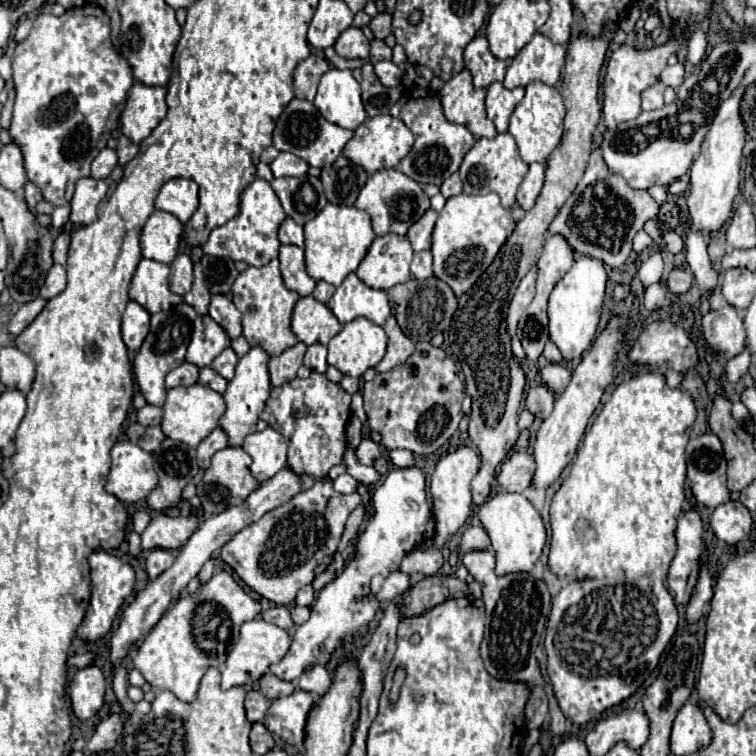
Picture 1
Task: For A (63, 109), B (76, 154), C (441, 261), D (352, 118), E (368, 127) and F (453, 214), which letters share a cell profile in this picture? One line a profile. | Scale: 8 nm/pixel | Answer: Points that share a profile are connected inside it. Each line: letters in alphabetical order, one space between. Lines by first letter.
A B
C F
D
E

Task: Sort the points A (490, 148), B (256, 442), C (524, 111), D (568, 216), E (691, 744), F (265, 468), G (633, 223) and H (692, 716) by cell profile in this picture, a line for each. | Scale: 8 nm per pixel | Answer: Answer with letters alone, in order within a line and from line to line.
A
B F
C
D G
E H

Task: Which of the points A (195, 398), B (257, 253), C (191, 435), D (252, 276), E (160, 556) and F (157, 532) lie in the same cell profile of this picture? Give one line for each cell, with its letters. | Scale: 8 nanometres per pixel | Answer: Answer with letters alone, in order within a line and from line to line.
A C
B
D
E
F

